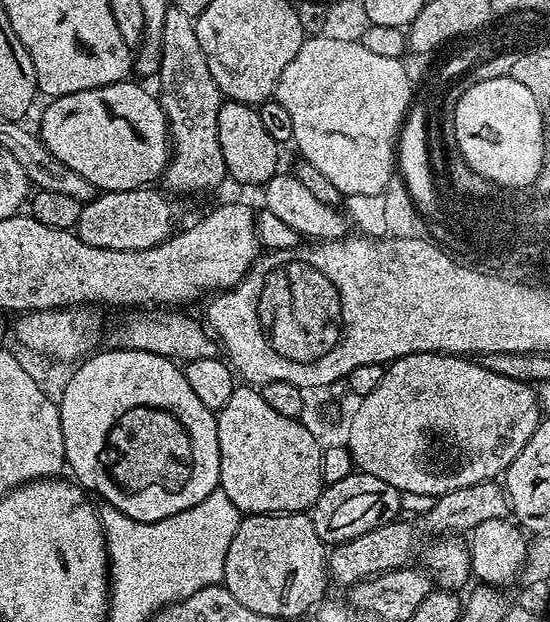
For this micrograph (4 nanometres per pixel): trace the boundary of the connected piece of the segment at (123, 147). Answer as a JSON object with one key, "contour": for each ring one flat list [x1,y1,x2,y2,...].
{"contour":[[135,79,118,81,105,87,97,87,89,91,77,91,73,95,57,97,46,102,47,110,39,121,37,132,45,147,65,167,73,167,77,175,89,179,96,190,116,193,130,189,142,189,158,182,163,170,167,168,169,156,169,134,165,111,161,107,158,96,138,85]]}

